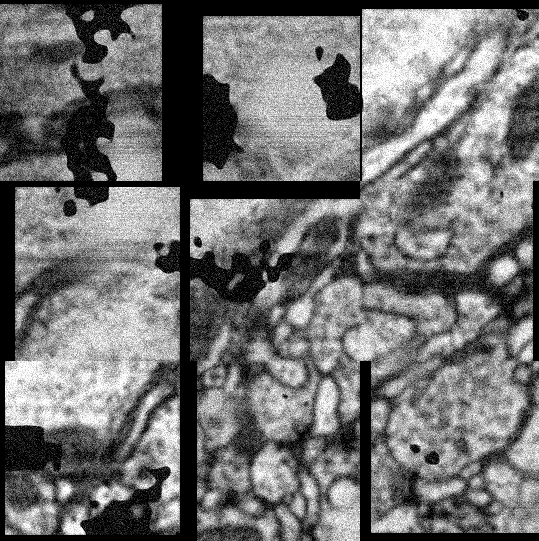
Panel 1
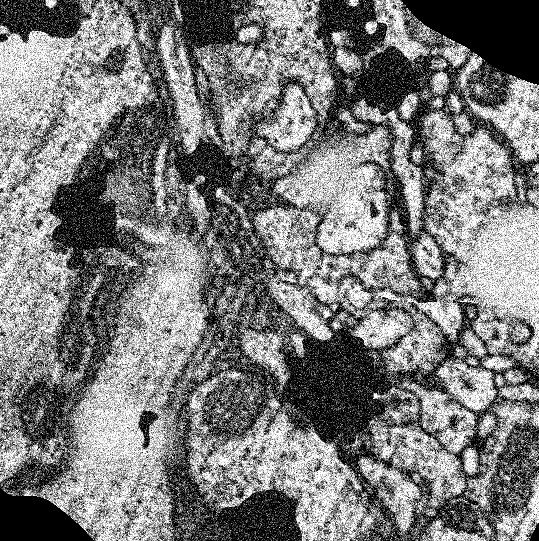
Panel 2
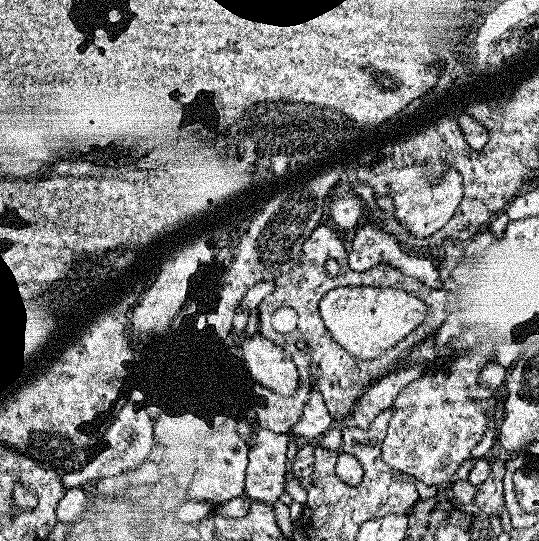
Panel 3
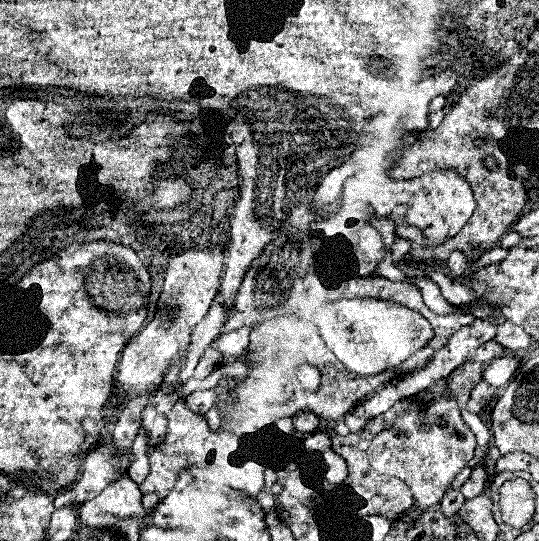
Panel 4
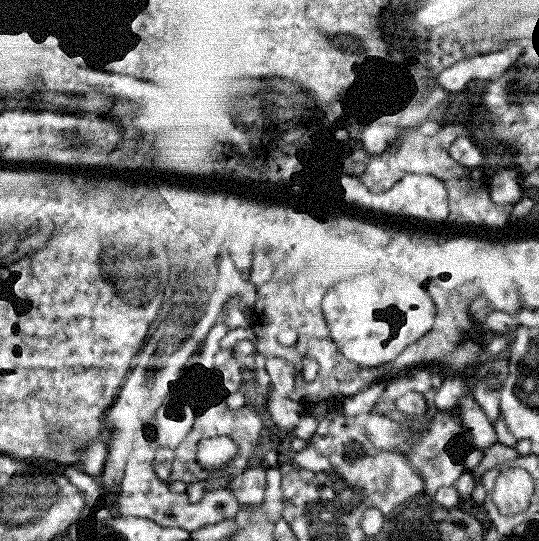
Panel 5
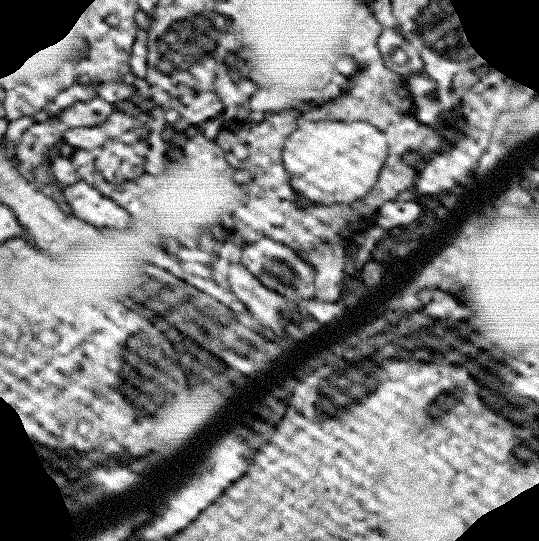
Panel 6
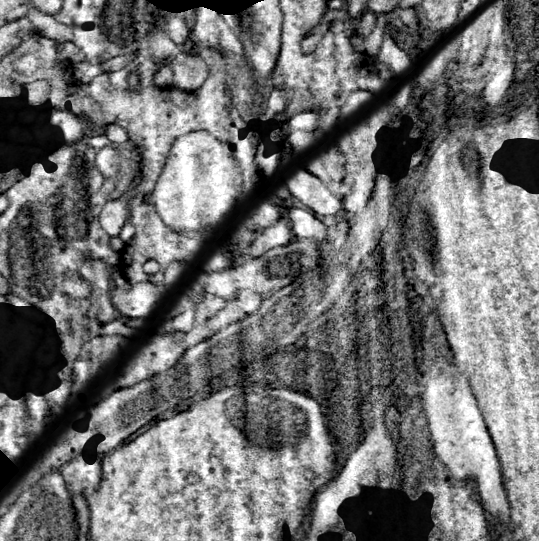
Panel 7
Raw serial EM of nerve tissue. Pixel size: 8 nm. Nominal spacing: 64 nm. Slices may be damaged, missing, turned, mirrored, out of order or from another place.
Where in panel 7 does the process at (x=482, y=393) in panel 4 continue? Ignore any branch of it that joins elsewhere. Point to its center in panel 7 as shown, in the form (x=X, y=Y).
(x=117, y=134)

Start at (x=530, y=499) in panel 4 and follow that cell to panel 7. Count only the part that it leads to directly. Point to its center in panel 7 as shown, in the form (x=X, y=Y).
(x=26, y=63)

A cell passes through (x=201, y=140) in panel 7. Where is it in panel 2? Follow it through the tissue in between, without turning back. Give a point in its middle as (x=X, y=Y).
(x=357, y=219)

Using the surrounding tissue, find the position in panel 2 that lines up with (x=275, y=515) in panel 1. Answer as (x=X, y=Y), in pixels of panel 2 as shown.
(x=510, y=402)

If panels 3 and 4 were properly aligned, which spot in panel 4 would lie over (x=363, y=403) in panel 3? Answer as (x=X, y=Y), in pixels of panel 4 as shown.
(x=355, y=410)

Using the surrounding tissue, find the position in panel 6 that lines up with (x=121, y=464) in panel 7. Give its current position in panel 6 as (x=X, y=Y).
(x=25, y=258)

